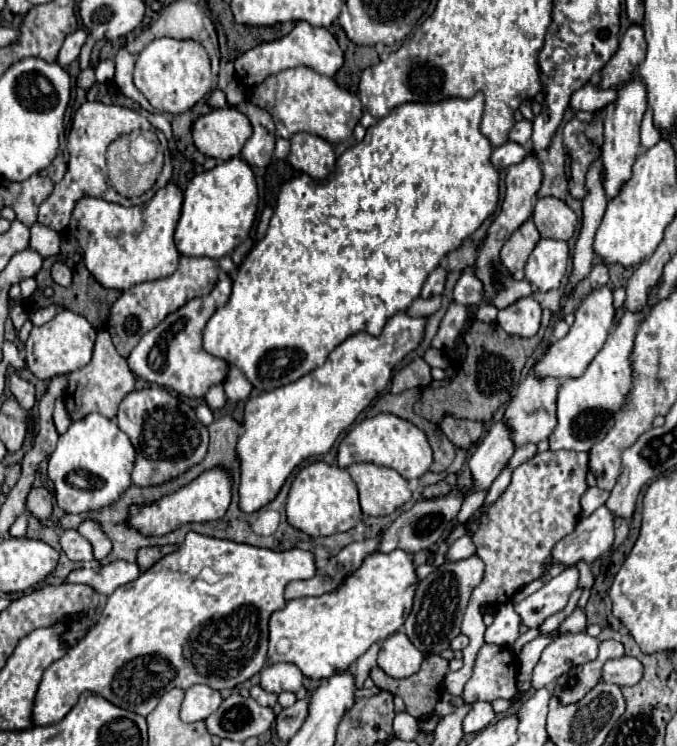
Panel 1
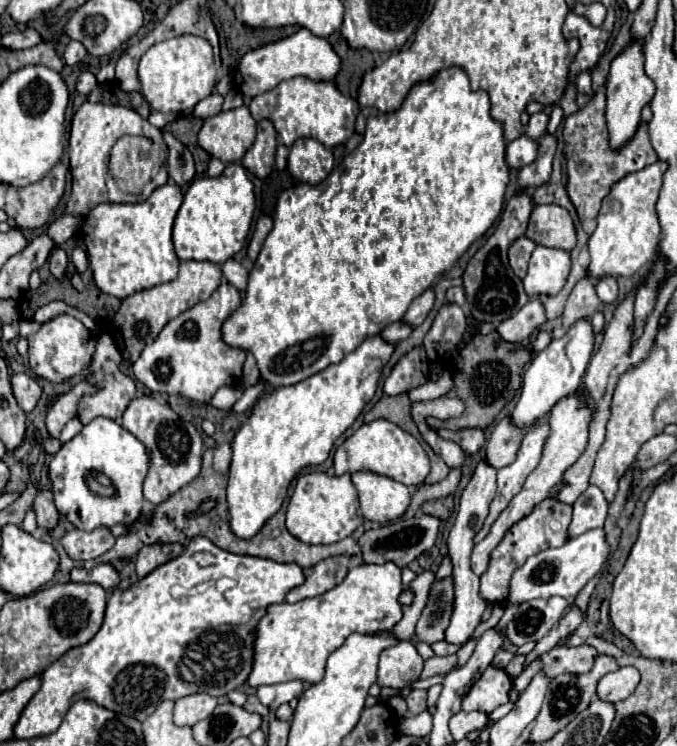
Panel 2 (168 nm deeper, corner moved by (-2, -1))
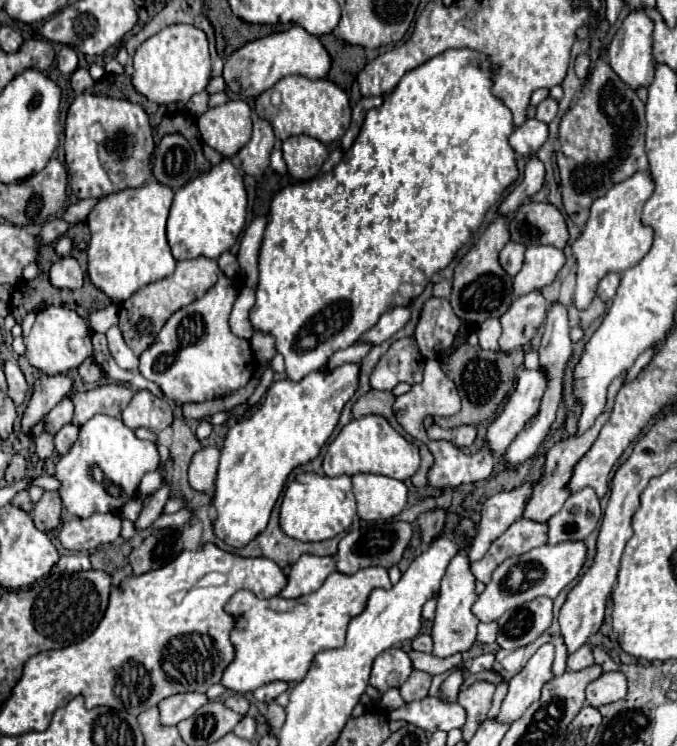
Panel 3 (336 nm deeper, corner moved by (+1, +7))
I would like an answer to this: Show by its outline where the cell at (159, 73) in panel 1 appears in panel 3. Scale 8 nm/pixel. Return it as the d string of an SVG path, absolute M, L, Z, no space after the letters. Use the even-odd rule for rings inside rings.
M174 24L158 34L150 36L138 46L134 54L134 88L156 104L188 102L192 94L198 94L210 82L212 60L208 52L208 40L202 30L192 24Z

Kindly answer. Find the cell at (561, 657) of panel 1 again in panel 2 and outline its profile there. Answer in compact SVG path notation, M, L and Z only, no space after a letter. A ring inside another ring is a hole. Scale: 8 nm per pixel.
M559 644L543 656L541 670L549 678L555 678L555 676L567 674L567 672L569 674L583 674L583 672L591 670L595 658L597 658L597 650L589 644L581 644L581 646Z

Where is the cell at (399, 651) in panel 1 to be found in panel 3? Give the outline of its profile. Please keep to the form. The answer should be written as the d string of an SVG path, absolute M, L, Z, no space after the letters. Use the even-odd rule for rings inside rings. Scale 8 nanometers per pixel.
M390 648L374 660L368 684L386 692L390 688L400 688L410 676L410 672L412 672L412 662L408 654L402 652L400 648Z

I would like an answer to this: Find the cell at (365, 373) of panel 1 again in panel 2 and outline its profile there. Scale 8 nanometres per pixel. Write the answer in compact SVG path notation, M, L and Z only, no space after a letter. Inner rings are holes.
M375 334L363 340L361 346L357 346L351 354L347 354L339 364L331 364L319 374L313 374L311 378L297 382L295 386L277 388L275 392L265 394L255 402L247 422L239 428L231 444L233 458L227 484L227 502L231 514L231 530L239 538L253 538L259 532L259 528L281 508L287 496L287 488L301 468L321 464L327 460L335 440L355 422L365 404L375 396L381 370L389 362L393 350L395 350L393 342L383 340L381 334Z

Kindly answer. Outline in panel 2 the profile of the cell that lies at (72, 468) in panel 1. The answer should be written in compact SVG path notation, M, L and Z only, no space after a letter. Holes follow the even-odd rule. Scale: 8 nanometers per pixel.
M95 418L75 438L65 442L49 464L55 506L59 514L85 532L99 526L133 524L145 504L141 484L147 470L149 454L145 446L115 420Z

